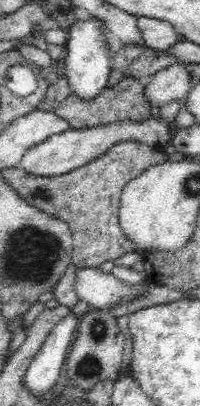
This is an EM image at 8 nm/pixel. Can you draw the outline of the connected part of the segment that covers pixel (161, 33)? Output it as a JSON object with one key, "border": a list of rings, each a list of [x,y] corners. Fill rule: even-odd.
{"border":[[[139,17],[138,27],[145,41],[144,48],[166,52],[178,42],[178,34],[167,21]]]}

